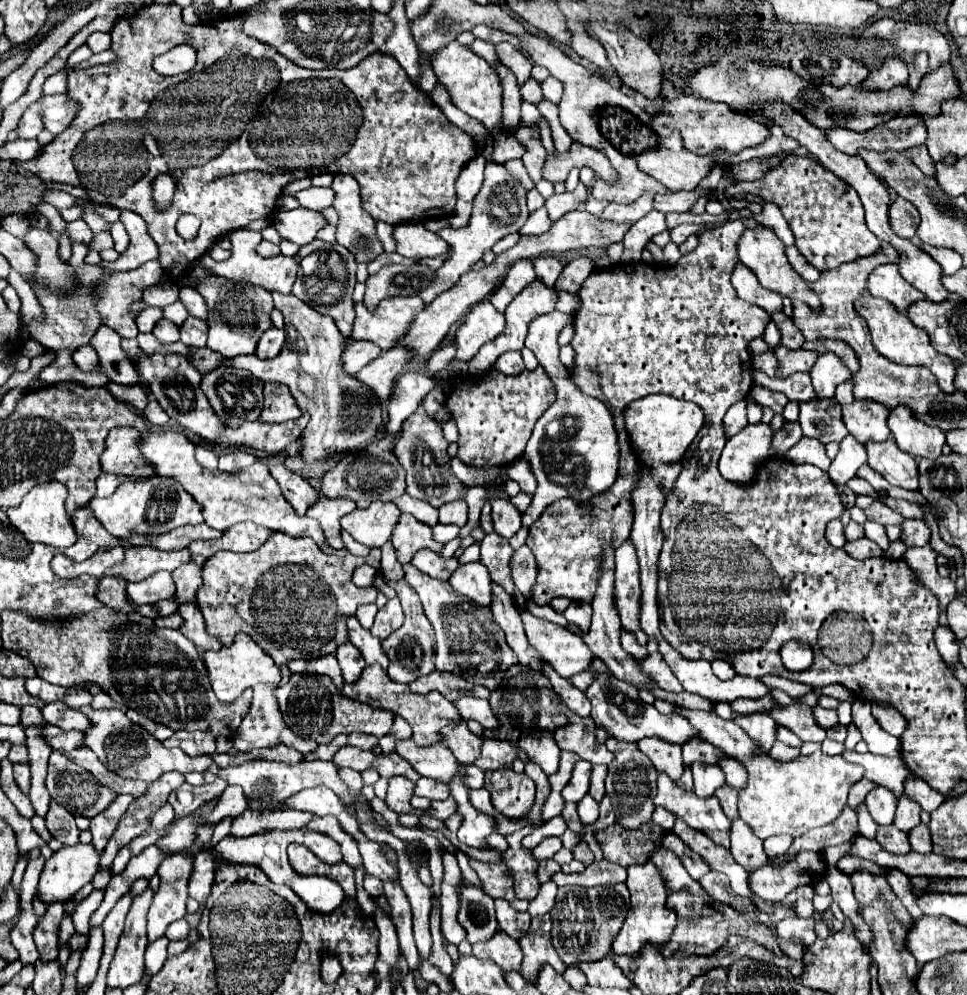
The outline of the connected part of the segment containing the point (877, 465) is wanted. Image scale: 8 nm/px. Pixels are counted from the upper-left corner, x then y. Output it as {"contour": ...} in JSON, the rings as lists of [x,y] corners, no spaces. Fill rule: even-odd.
{"contour":[[[893,438],[885,442],[867,442],[867,464],[879,472],[891,486],[905,490],[917,490],[917,460],[907,452],[901,452]]]}

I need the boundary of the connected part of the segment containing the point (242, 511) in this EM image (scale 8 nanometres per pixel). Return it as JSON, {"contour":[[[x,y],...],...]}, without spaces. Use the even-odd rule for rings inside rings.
{"contour":[[[175,430],[167,432],[145,432],[141,434],[139,440],[139,450],[143,458],[153,466],[155,474],[159,476],[169,476],[177,480],[193,498],[203,506],[203,518],[205,524],[215,528],[215,530],[227,530],[237,522],[251,520],[259,526],[267,526],[269,530],[283,532],[291,538],[301,538],[309,536],[317,544],[325,542],[325,536],[321,532],[319,522],[307,518],[307,516],[297,516],[291,504],[283,498],[283,492],[279,490],[279,484],[267,470],[263,462],[255,462],[249,468],[235,470],[235,472],[221,472],[221,470],[209,470],[203,468],[195,460],[195,446],[193,442]]]}

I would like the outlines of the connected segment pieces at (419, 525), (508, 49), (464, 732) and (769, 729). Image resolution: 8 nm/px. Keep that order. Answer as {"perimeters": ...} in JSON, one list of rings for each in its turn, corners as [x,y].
{"perimeters":[[[[401,514],[399,518],[399,526],[395,526],[391,542],[397,550],[397,560],[401,564],[411,562],[413,554],[419,548],[431,548],[431,550],[439,550],[441,544],[431,540],[431,528],[419,520],[415,520],[411,514]]],[[[501,42],[501,44],[495,44],[495,52],[497,52],[497,60],[507,66],[515,76],[517,76],[517,84],[523,86],[529,76],[531,76],[531,68],[533,68],[533,62],[517,48],[513,48],[511,44],[507,42]]],[[[459,722],[453,730],[447,734],[443,732],[445,746],[455,754],[455,758],[463,764],[473,764],[473,760],[479,756],[479,746],[483,742],[481,736],[475,736],[469,732],[465,722]]],[[[751,714],[751,716],[739,716],[739,720],[743,722],[743,730],[755,740],[759,740],[767,750],[773,746],[775,742],[775,730],[777,724],[775,720],[771,720],[769,716],[763,714]]]]}

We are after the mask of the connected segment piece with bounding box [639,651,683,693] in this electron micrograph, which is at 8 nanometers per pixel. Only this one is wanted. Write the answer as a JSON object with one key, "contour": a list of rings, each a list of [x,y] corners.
{"contour":[[[659,652],[649,654],[648,657],[639,664],[643,672],[657,682],[658,687],[669,692],[681,692],[683,687],[672,673],[669,666],[664,661]]]}

